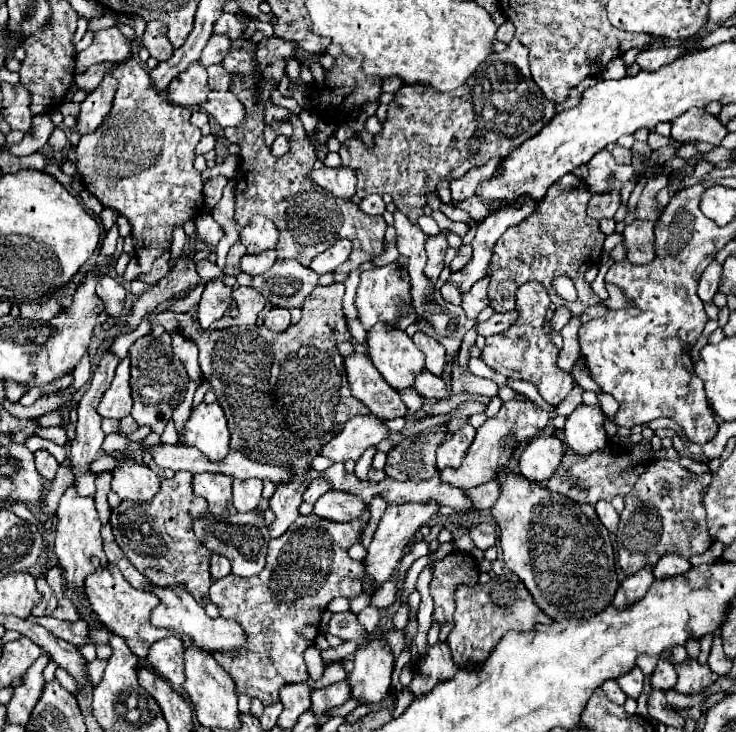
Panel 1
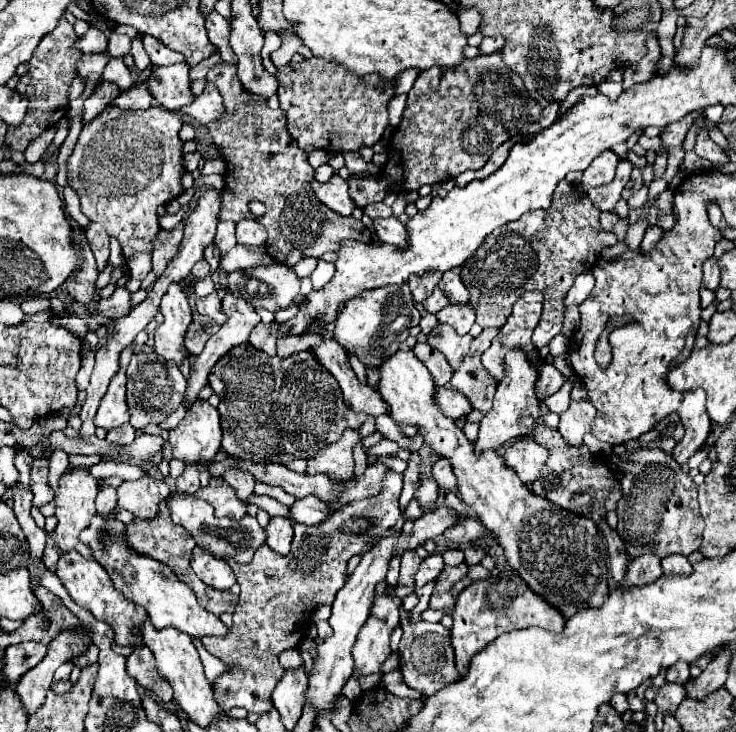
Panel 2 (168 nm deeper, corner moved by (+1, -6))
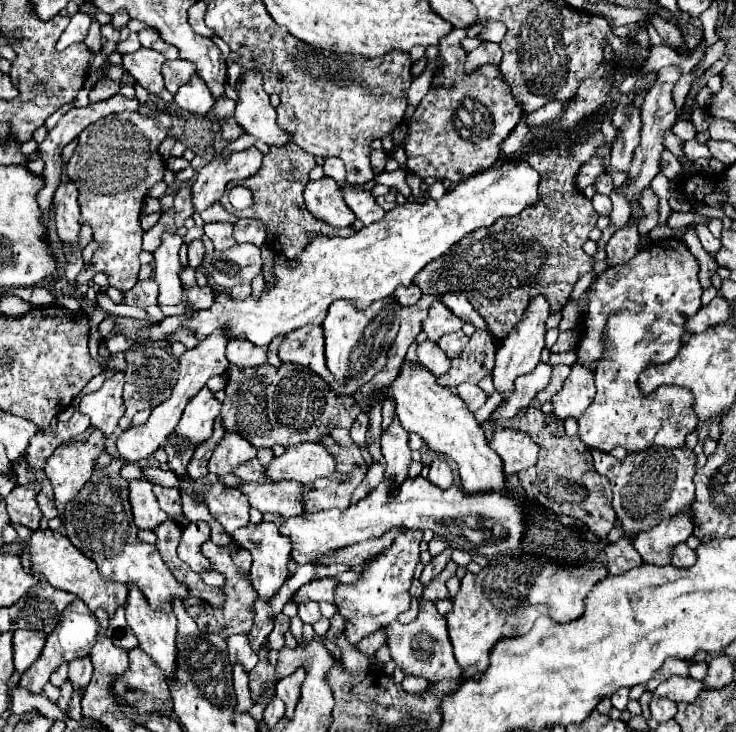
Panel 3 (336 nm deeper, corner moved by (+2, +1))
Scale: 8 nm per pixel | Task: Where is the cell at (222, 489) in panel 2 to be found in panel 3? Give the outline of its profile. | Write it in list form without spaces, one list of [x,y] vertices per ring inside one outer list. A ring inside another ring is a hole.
[[[215,475],[197,479],[193,487],[197,497],[207,503],[213,519],[217,519],[227,533],[249,525],[249,501],[241,491],[221,485]]]

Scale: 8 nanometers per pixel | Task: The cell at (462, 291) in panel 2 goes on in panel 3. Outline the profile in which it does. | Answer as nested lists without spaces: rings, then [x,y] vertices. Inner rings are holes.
[[[445,295],[443,299],[441,299],[447,307],[451,307],[451,311],[459,317],[459,319],[463,319],[465,323],[471,323],[475,329],[479,329],[479,331],[485,331],[487,329],[487,325],[485,325],[485,319],[471,307],[471,303],[465,299],[465,295]]]

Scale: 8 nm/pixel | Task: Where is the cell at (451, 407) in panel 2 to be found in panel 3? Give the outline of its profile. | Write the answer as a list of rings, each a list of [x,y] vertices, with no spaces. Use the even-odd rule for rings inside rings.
[[[461,383],[457,387],[457,393],[469,405],[471,411],[477,411],[479,407],[483,407],[485,401],[487,401],[487,397],[489,397],[479,385],[473,385],[473,383]]]

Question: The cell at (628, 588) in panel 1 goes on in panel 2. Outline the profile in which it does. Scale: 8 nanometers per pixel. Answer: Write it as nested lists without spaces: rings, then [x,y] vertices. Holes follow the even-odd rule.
[[[644,554],[642,558],[630,560],[620,588],[622,590],[640,588],[640,586],[646,586],[650,582],[656,582],[660,576],[662,576],[660,558],[656,554]]]

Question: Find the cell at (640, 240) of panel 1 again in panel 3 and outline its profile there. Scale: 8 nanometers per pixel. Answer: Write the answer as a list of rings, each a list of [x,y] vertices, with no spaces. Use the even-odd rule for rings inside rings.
[[[691,212],[688,213],[671,213],[669,221],[667,221],[667,227],[673,229],[673,227],[683,227],[683,225],[689,225],[691,223],[709,223],[710,218],[699,216]]]

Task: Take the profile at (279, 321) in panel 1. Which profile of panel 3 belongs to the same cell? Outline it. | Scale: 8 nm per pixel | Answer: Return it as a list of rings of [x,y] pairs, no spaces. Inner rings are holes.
[[[233,339],[231,343],[227,343],[225,357],[229,365],[235,365],[237,369],[261,367],[267,363],[267,349],[255,347],[253,343],[247,343],[245,339]]]

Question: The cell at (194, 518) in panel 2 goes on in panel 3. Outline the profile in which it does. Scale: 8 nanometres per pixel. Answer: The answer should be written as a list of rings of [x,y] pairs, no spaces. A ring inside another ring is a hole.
[[[153,485],[153,493],[159,501],[159,507],[171,517],[171,519],[181,519],[183,511],[181,511],[181,497],[179,497],[179,489],[169,489],[169,487],[161,487],[161,485]]]

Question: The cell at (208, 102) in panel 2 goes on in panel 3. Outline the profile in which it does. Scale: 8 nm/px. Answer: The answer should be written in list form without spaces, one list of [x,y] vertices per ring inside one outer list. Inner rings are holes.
[[[193,75],[189,83],[181,85],[173,97],[175,97],[173,101],[177,107],[191,111],[191,113],[199,113],[199,115],[207,115],[207,111],[215,103],[211,91],[207,91],[205,83],[197,75]]]

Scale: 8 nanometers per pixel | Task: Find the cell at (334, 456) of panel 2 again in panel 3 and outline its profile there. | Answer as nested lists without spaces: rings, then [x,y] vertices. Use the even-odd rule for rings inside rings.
[[[299,443],[285,449],[283,455],[273,457],[265,467],[265,475],[273,481],[287,479],[297,483],[311,483],[335,471],[335,459],[323,451],[319,443]]]

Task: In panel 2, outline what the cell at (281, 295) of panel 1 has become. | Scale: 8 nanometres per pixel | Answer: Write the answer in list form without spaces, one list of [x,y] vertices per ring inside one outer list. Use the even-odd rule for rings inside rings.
[[[274,262],[272,266],[228,274],[228,290],[256,308],[278,312],[294,304],[300,292],[300,278],[290,266]]]

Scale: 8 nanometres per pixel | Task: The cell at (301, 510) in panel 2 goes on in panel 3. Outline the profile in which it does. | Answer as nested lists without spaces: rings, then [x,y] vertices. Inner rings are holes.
[[[241,481],[237,489],[243,491],[249,497],[251,507],[261,513],[279,513],[283,519],[303,513],[303,507],[299,503],[303,485],[295,481],[275,481],[275,483]]]

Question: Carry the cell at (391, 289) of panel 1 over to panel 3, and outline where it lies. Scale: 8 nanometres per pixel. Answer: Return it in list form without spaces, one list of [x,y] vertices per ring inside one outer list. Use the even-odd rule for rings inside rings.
[[[381,299],[371,303],[363,311],[355,311],[347,301],[335,301],[329,307],[329,313],[323,321],[325,335],[325,365],[329,373],[335,377],[335,383],[329,385],[331,393],[345,397],[353,395],[363,383],[371,381],[379,367],[383,367],[383,355],[387,355],[387,347],[391,339],[395,339],[399,331],[399,303],[393,299]]]

